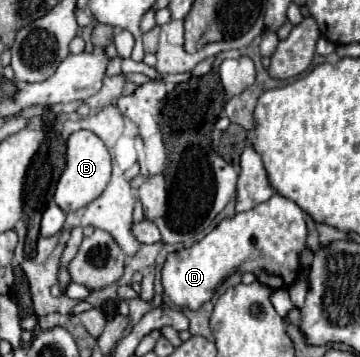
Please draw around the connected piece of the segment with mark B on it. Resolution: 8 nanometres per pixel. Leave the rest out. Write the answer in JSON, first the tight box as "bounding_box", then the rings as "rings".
{"bounding_box":[54,130,110,212],"rings":[[[78,130],[70,134],[68,138],[68,154],[66,154],[66,168],[58,180],[54,200],[64,212],[74,212],[86,204],[90,204],[94,198],[102,194],[110,180],[110,152],[106,144],[90,130]]]}

